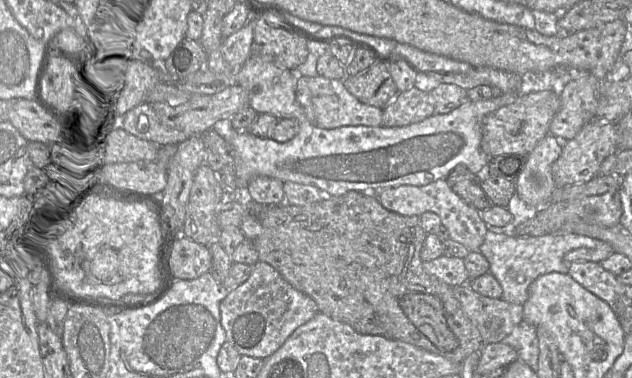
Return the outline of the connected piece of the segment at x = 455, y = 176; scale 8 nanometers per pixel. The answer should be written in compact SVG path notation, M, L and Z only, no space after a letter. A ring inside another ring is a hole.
M456 166L446 178L450 188L466 203L483 211L493 204L482 190L482 175L470 172L465 166Z

